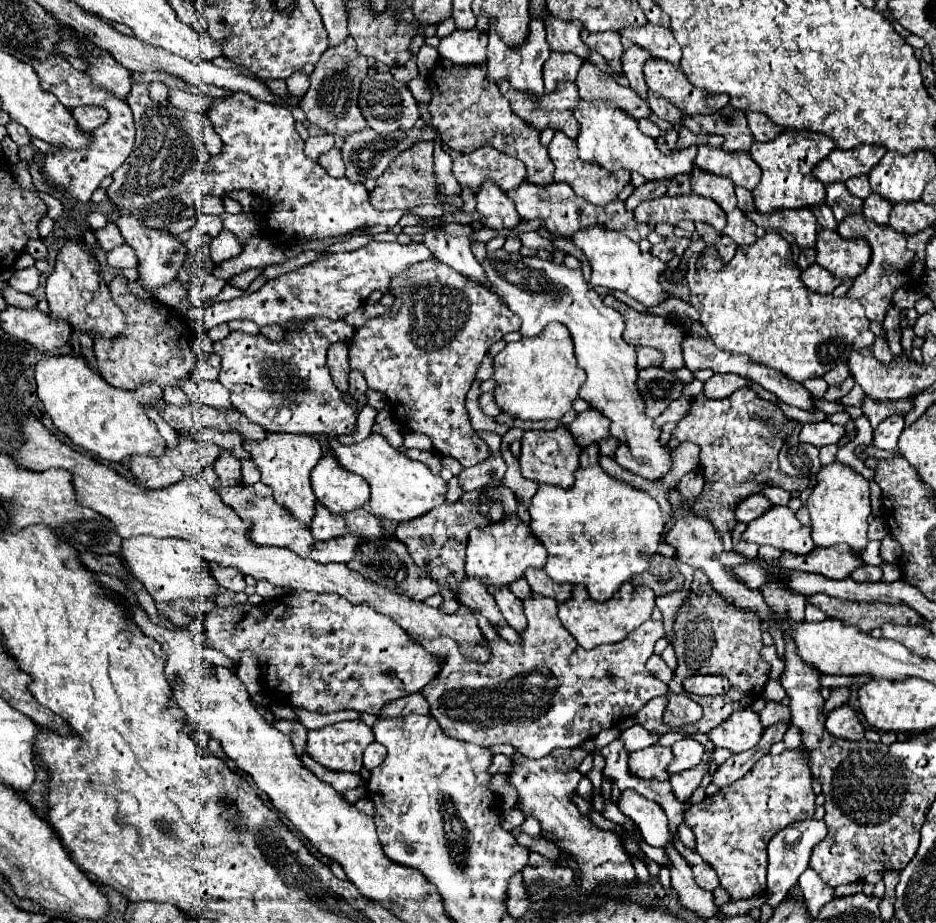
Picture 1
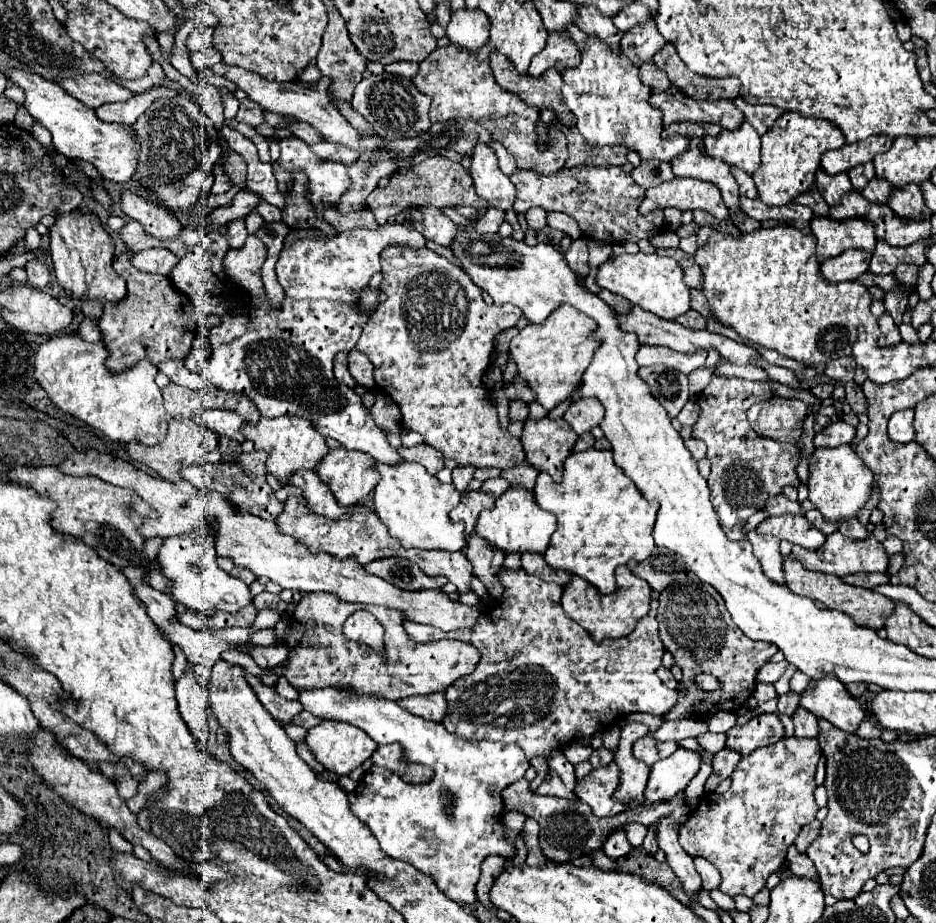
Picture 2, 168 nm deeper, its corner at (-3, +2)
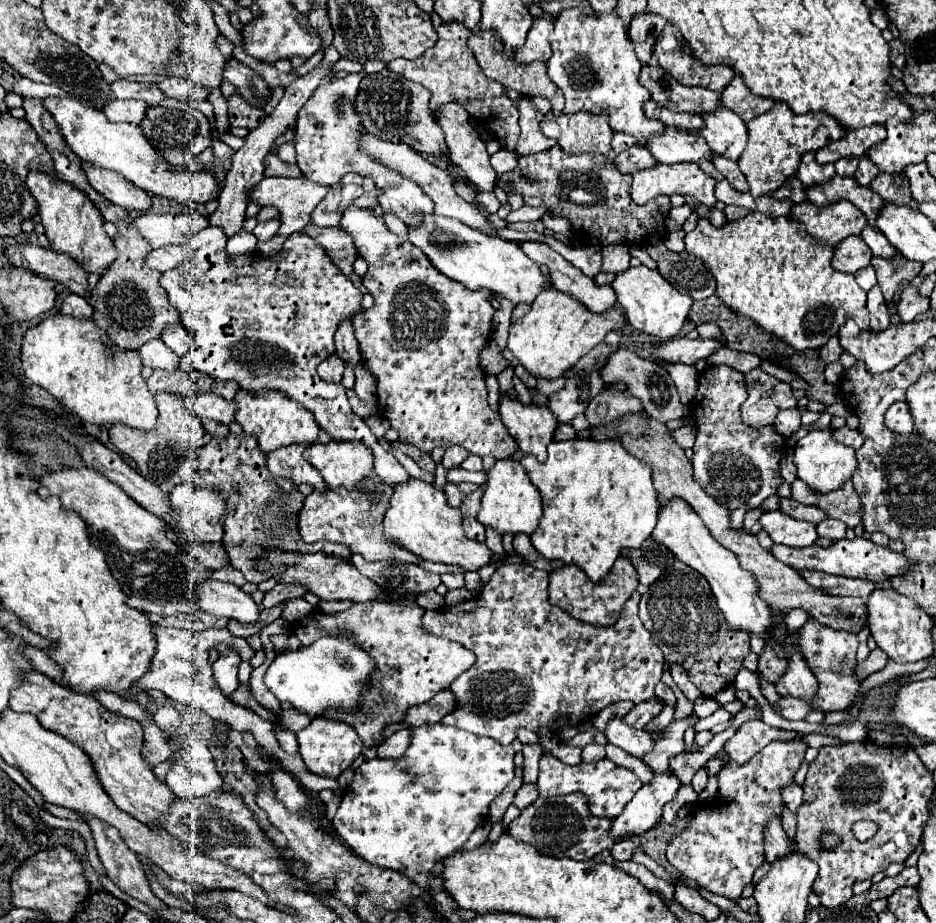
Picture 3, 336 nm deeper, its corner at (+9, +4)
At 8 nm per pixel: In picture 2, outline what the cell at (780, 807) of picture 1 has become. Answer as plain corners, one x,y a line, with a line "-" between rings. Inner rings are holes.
782,739
774,745
760,747
758,751
742,757
738,767
732,773
732,787
718,795
706,793
700,805
690,813
688,821
680,827
680,845
688,855
702,855
710,863
714,863
722,875
720,891
734,897
746,895
754,897
760,889
766,887
766,879
778,869
778,865
786,859
788,847
794,843
798,831
814,821
818,805
814,799
814,773
820,761
818,739

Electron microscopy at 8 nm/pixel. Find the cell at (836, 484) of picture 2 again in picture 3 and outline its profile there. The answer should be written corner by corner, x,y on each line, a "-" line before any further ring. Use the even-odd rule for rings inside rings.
832,427
812,429
812,431
808,431
808,435
804,439
800,439
796,443
794,463
798,467
798,479
808,483
818,493
828,493
828,491
838,489
846,479
852,477
852,473
854,473
854,469
858,465
856,457
854,457
854,449
834,441
832,431
834,431

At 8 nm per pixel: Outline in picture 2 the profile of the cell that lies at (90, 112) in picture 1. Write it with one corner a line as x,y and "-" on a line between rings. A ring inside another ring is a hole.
152,87
144,93
134,95
124,103
104,103
96,109
96,115
100,121
106,121
106,123
134,123
152,105
154,99
168,95
166,91
168,89

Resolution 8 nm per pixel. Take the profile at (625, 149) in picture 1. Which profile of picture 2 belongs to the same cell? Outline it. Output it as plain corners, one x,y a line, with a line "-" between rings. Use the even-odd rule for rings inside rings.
588,37
580,65
576,69
562,71
562,79
564,101
576,115
576,127
590,147
624,145
630,151
636,149
640,159
658,159
668,163
688,149
690,137
672,135
668,141
662,141
660,111
648,103
650,87
640,81
638,69
622,53
614,53
600,39

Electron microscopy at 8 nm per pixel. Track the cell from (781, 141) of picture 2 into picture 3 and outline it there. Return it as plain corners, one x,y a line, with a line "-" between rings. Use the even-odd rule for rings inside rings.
774,103
774,107
768,113
748,121
746,125
748,125
748,145
742,151
738,165
750,183
752,197
760,197
760,195
768,195
768,191
776,191
790,175
798,171
800,157
804,153
816,151
818,147
838,141
846,133
846,129
842,129
842,125
838,125
834,117
822,111
796,115
792,113
792,109
788,109
786,103

